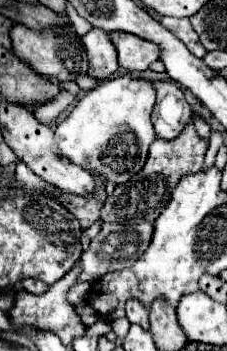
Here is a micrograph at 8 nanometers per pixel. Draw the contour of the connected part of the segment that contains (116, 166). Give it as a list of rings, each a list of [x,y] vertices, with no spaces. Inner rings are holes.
[[[131,75],[107,79],[105,83],[99,83],[95,89],[87,91],[73,111],[57,125],[55,129],[55,145],[59,149],[61,157],[67,157],[73,165],[79,165],[87,171],[95,171],[103,175],[109,183],[121,185],[131,179],[131,175],[139,173],[139,169],[145,165],[147,149],[151,141],[155,139],[155,131],[151,125],[151,109],[155,103],[155,89],[149,81],[133,79]]]

